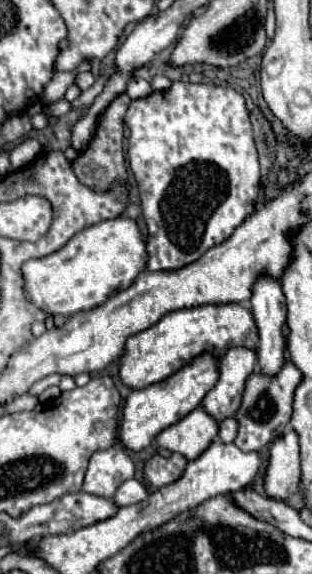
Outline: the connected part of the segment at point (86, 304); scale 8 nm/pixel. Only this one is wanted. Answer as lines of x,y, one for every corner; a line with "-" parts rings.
117,217
91,225
73,235
59,251
23,263
23,289
27,301
49,315
71,317
101,305
111,293
127,289
145,269
147,251
133,219

